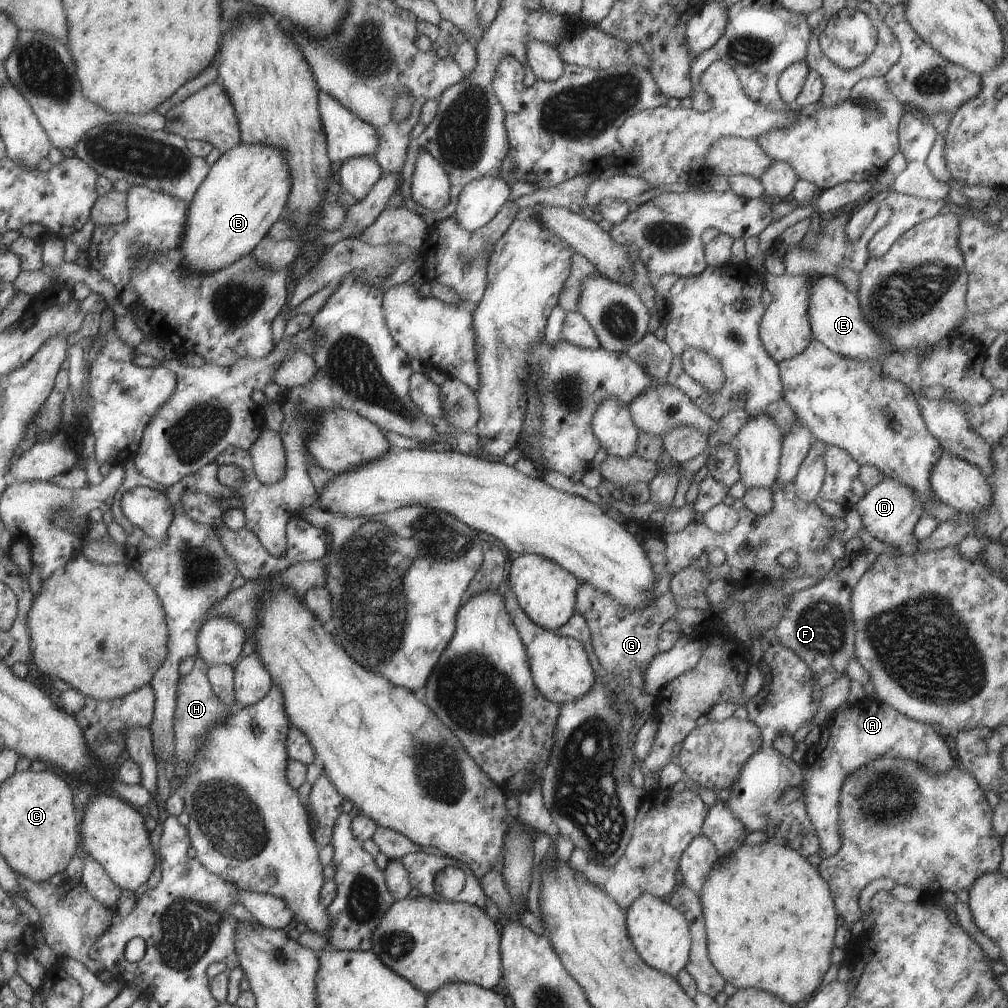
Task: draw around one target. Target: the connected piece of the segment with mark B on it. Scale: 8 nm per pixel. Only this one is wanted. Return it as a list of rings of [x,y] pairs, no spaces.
[[[240,143],[223,152],[188,204],[183,242],[177,248],[181,264],[193,274],[209,274],[250,254],[272,224],[283,217],[291,186],[285,152],[269,144]]]

